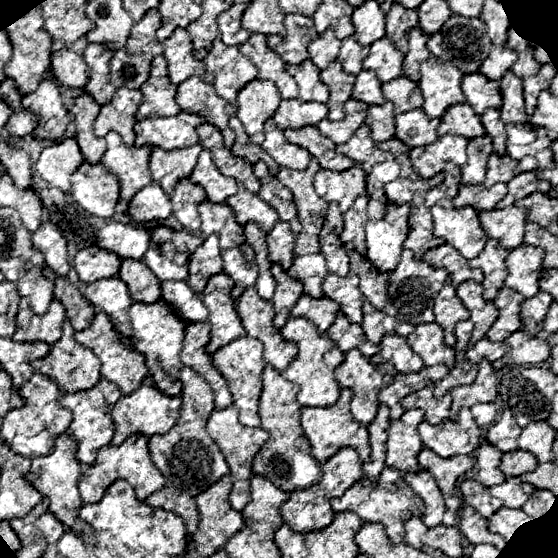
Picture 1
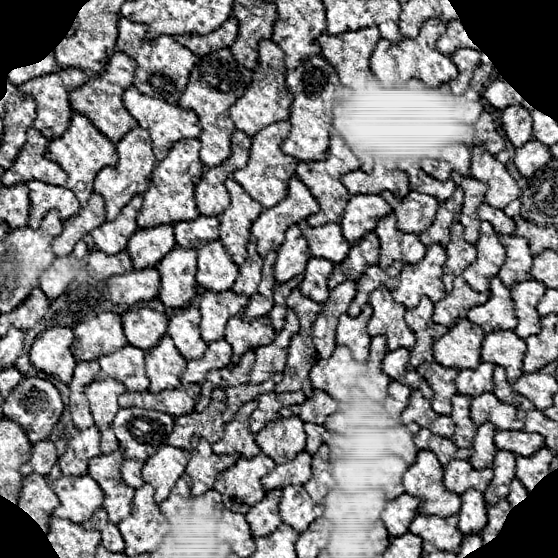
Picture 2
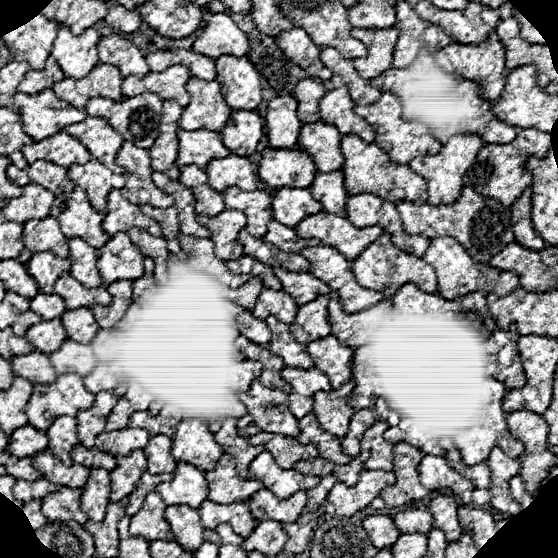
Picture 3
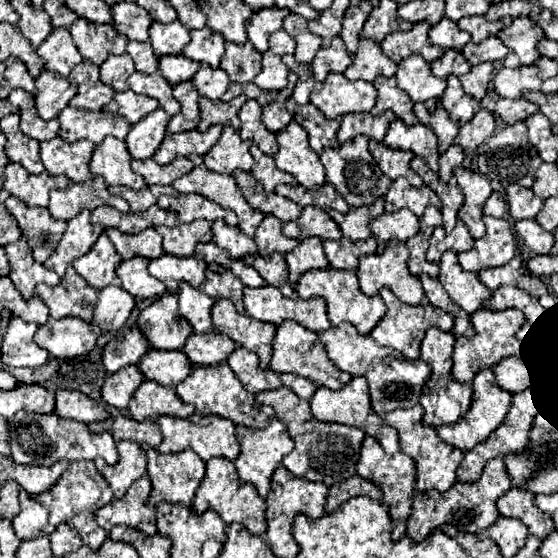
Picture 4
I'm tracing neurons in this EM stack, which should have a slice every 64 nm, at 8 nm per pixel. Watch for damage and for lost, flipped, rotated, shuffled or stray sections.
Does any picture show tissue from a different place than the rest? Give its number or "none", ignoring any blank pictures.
none

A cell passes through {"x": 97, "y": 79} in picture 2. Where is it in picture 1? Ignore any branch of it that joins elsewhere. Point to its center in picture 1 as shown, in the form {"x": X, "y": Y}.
{"x": 92, "y": 428}

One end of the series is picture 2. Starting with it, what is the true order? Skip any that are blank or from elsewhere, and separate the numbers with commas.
2, 3, 4, 1

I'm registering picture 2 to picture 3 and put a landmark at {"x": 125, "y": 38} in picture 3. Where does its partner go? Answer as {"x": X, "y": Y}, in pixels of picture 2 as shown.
{"x": 63, "y": 454}

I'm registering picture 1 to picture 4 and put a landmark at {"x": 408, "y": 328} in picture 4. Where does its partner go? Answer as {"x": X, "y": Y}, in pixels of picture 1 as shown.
{"x": 335, "y": 436}

